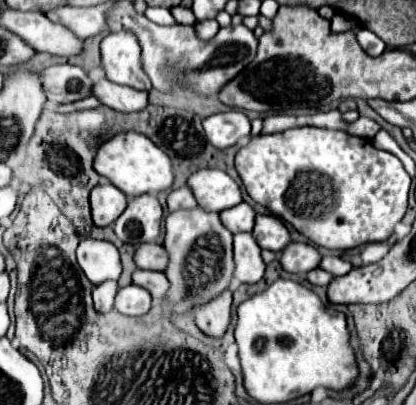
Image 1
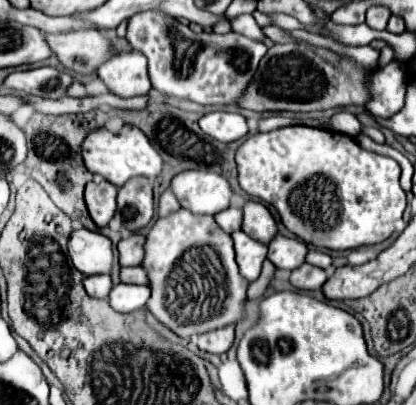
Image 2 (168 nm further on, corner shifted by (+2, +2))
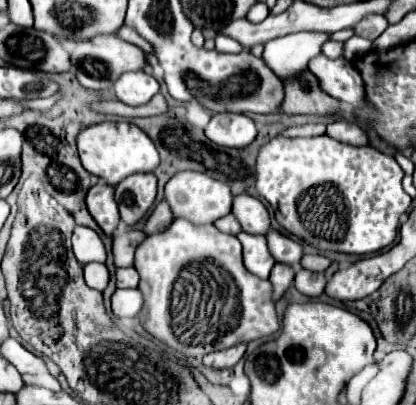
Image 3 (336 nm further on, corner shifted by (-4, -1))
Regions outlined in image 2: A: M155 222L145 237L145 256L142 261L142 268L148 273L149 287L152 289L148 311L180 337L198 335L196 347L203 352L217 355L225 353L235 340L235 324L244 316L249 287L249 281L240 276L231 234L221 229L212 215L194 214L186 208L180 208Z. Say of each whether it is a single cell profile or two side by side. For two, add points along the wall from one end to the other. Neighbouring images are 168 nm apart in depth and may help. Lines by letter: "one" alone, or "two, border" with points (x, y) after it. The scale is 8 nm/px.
A: two, border (234, 324), (230, 323), (208, 329), (198, 335)

